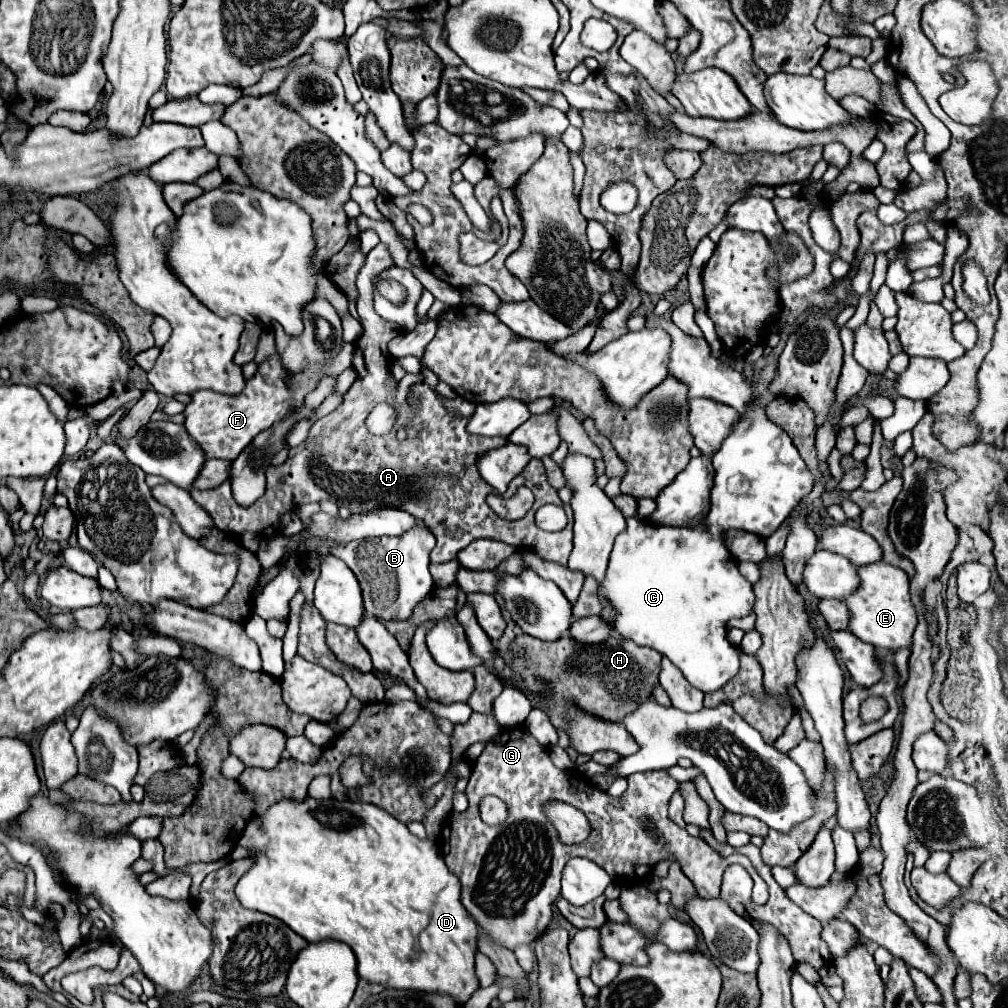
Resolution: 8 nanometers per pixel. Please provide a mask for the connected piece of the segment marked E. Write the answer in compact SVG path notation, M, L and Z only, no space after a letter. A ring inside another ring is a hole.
M876 561L864 567L858 567L858 575L860 575L862 585L858 585L858 589L850 593L850 597L844 599L850 611L848 631L854 633L864 643L874 645L876 649L896 651L900 647L910 647L918 617L910 601L910 587L908 587L906 571L886 561Z

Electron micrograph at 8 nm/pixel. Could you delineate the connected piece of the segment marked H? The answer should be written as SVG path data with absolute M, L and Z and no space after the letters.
M518 635L512 643L512 653L516 661L516 675L504 665L500 655L496 655L496 669L504 677L512 679L518 687L532 689L542 695L546 707L550 709L552 725L556 729L566 729L562 711L566 703L574 703L580 709L604 717L606 721L622 721L622 717L638 707L638 703L648 697L658 683L660 659L662 655L648 647L638 647L634 641L610 635L598 645L578 645L570 637L558 641L540 641L530 635Z

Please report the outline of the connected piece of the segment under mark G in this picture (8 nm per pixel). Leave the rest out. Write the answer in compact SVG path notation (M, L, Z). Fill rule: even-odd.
M526 729L502 731L472 763L472 777L466 791L470 807L464 813L450 815L444 827L448 835L438 837L448 869L462 883L462 905L484 933L500 945L508 949L528 945L552 919L552 903L560 895L560 873L570 857L590 859L606 869L616 881L622 879L622 883L636 883L644 879L658 861L674 857L704 899L720 895L724 869L732 864L744 864L748 865L748 871L754 871L752 899L756 905L764 905L768 901L768 887L746 856L735 853L724 858L702 839L688 835L686 829L670 821L668 805L670 797L678 791L678 783L694 781L698 773L698 767L684 769L680 765L670 767L668 773L634 773L627 778L626 793L620 799L614 799L594 787L586 777L554 767L548 751L542 749ZM486 795L496 795L506 803L508 817L502 825L488 825L478 817L478 803ZM550 801L570 803L588 817L592 831L586 841L564 845L558 839L556 829L542 811ZM644 819L652 819L658 825L660 837L642 829ZM544 832L548 841L544 841Z

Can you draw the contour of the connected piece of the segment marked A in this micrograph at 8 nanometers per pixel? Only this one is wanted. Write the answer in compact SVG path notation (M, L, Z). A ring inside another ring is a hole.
M384 243L374 247L368 257L366 265L358 273L358 315L362 323L362 337L354 345L354 357L352 367L356 371L356 381L352 383L350 391L344 395L344 401L338 409L334 409L330 415L318 419L308 433L308 439L296 447L295 455L289 450L289 456L282 465L270 465L266 469L266 489L264 495L250 507L242 507L234 501L230 491L230 481L224 481L216 489L190 489L192 499L212 517L214 525L220 531L228 533L244 533L252 531L260 539L268 539L279 532L280 515L286 511L292 511L298 503L316 503L320 499L330 499L338 507L348 507L350 513L362 513L370 511L374 507L398 507L408 513L412 513L416 519L422 519L430 531L436 535L436 547L430 553L432 563L446 563L452 561L460 549L468 547L474 539L498 539L504 543L510 543L514 547L524 547L538 551L538 555L544 561L554 561L564 565L568 561L568 555L572 551L572 509L568 503L562 503L558 497L558 491L547 481L542 461L532 459L524 470L509 484L504 497L512 497L518 487L526 484L534 494L534 504L528 515L522 521L504 521L500 519L488 505L486 495L495 491L486 481L482 481L478 469L476 469L476 457L480 453L486 453L486 449L500 447L508 439L502 437L476 437L466 431L468 419L452 417L438 395L426 385L418 383L414 385L414 393L418 395L420 407L418 415L414 417L408 403L398 405L398 419L394 429L408 423L408 439L398 443L394 439L394 431L386 435L372 435L366 429L366 417L374 409L376 403L384 401L396 407L394 395L386 393L386 379L390 375L390 353L388 353L388 341L400 335L400 327L384 321L378 317L372 309L372 293L376 277L392 267L394 261L386 249ZM448 487L460 487L462 493L468 497L468 505L444 505L440 503L440 491ZM438 497L438 503L436 503ZM554 503L562 505L568 515L568 525L562 531L548 533L536 527L534 513L538 507ZM265 537L265 538L264 538Z

